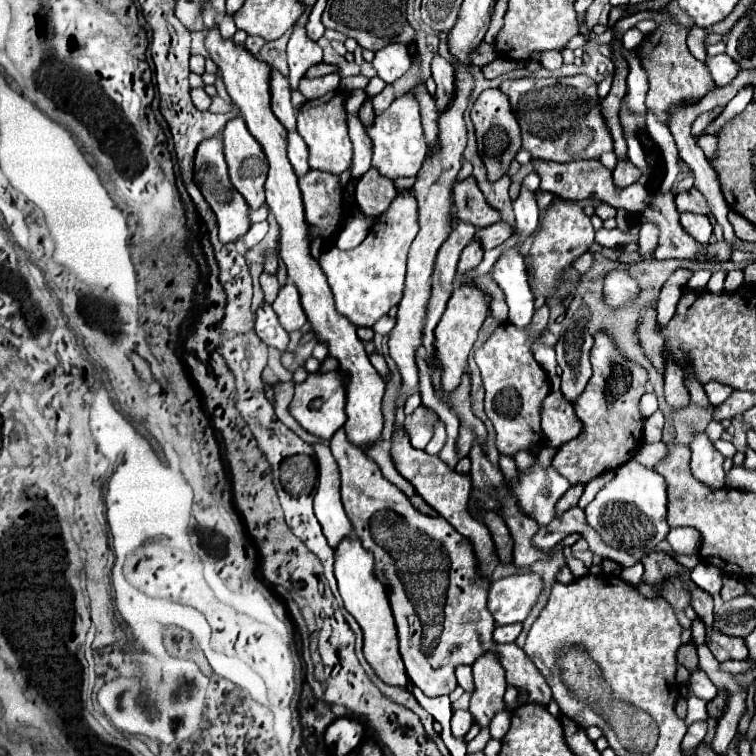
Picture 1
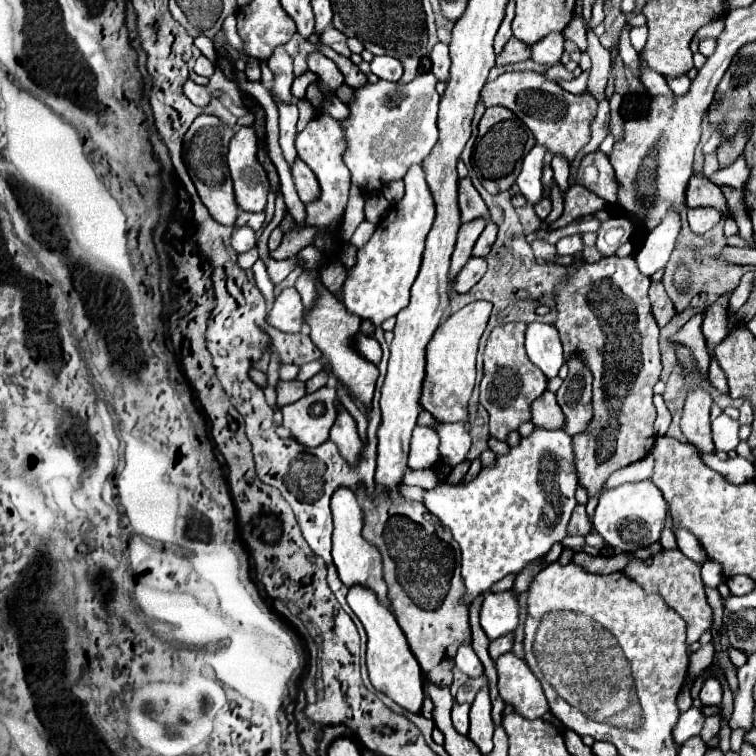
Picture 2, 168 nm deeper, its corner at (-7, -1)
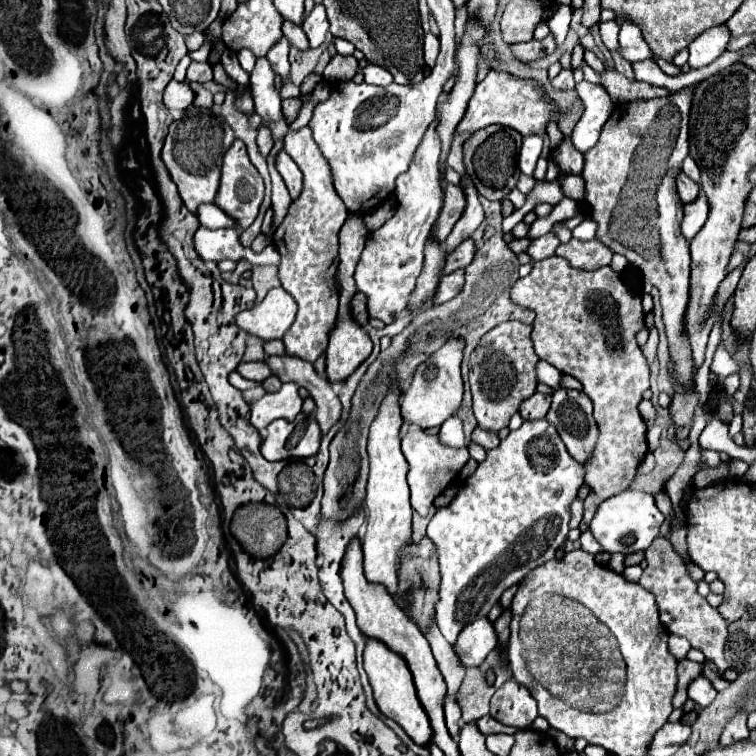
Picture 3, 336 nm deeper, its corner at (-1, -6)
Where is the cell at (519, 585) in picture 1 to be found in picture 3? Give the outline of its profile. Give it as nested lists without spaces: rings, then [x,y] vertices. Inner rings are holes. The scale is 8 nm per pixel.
[[[487,617],[477,619],[467,625],[457,641],[453,643],[453,651],[459,657],[461,667],[477,667],[485,661],[485,657],[495,649],[495,629],[493,623],[487,623]]]

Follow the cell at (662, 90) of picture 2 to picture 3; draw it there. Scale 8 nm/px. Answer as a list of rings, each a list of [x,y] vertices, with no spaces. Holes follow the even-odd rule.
[[[599,21],[599,31],[601,31],[601,39],[603,39],[605,47],[609,51],[617,51],[619,49],[619,43],[617,43],[619,25],[615,21]]]

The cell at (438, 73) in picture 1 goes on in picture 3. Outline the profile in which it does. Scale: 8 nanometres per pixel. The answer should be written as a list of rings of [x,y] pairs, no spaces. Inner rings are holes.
[[[427,33],[425,35],[425,63],[433,67],[437,55],[439,55],[439,37],[433,33]]]

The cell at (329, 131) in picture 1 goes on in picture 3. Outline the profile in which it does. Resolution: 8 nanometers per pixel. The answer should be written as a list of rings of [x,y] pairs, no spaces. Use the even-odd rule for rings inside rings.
[[[303,127],[303,131],[297,133],[289,133],[285,137],[285,151],[293,157],[293,161],[303,173],[303,191],[291,203],[287,217],[273,233],[273,241],[281,253],[281,287],[293,295],[299,307],[293,325],[283,337],[283,343],[287,355],[315,363],[319,355],[325,355],[329,345],[329,333],[333,331],[337,319],[337,235],[347,219],[347,209],[343,207],[343,201],[335,195],[335,191],[331,191],[331,175],[327,175],[327,163],[323,163],[323,155],[319,155],[319,147],[315,147],[309,127]]]

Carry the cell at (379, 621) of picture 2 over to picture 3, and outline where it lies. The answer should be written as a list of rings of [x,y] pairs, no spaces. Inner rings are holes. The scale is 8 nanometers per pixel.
[[[367,639],[363,661],[365,661],[365,671],[369,675],[379,711],[385,717],[393,719],[395,723],[399,723],[403,727],[403,731],[417,745],[427,747],[433,739],[433,729],[431,729],[427,713],[423,711],[423,705],[417,699],[417,691],[415,691],[415,685],[411,679],[411,671],[407,671],[407,665],[403,663],[403,659],[399,659],[399,655],[395,655],[393,651],[387,651],[387,647],[383,647],[383,643],[379,643],[377,639]]]

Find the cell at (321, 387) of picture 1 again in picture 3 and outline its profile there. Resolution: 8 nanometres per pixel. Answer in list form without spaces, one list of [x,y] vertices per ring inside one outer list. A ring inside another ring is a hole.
[[[297,415],[295,421],[277,419],[267,427],[269,435],[261,443],[261,453],[267,461],[307,459],[319,451],[321,429],[313,415]]]

